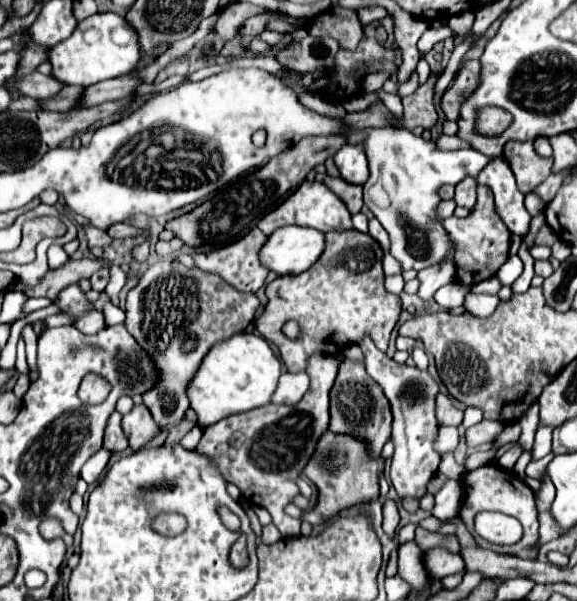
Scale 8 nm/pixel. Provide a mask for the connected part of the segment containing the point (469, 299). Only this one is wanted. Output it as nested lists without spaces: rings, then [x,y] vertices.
[[[468,293],[464,299],[464,311],[474,317],[488,317],[494,313],[500,299],[496,295],[476,295]]]

